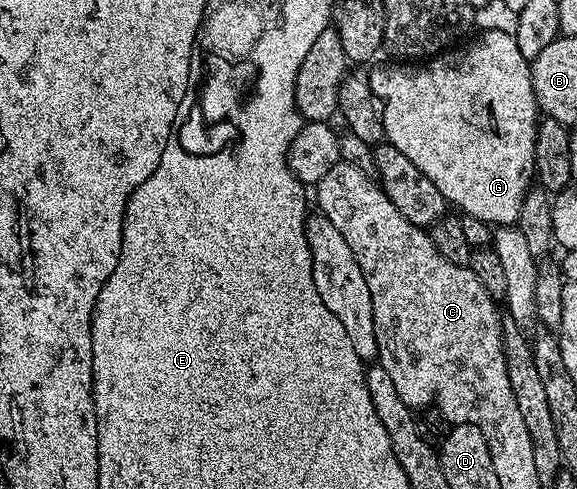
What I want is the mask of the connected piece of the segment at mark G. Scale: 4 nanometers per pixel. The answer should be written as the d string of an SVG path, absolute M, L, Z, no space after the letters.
M481 30L477 38L465 50L448 48L443 52L421 61L419 64L392 64L396 66L380 66L373 74L367 75L368 84L372 89L377 103L382 104L382 119L384 124L384 137L394 148L416 164L430 180L448 204L457 206L461 215L476 218L479 222L487 222L493 227L510 226L519 219L520 205L526 192L533 185L536 161L534 160L534 144L536 143L536 123L538 121L538 107L536 97L532 91L532 67L529 59L518 52L515 37L506 32Z

